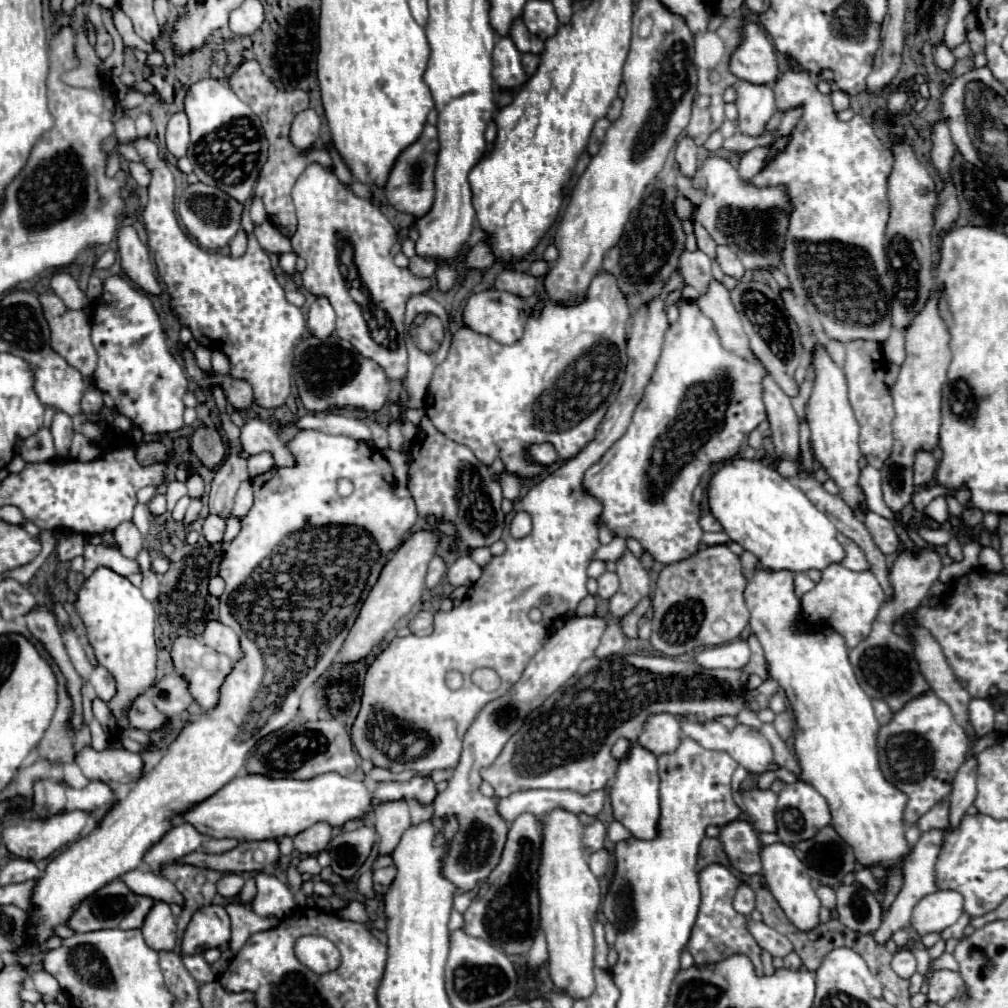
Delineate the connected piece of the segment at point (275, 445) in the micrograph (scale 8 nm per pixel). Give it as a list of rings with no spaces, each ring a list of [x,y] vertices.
[[[250,418],[240,428],[240,444],[248,454],[260,454],[264,450],[270,450],[274,454],[276,466],[292,466],[294,458],[284,446],[284,442],[274,434],[274,430],[262,422],[260,418]]]

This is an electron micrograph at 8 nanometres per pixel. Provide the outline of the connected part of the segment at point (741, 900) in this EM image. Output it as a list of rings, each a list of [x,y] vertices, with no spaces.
[[[746,884],[738,886],[732,904],[734,904],[734,910],[736,910],[736,912],[748,916],[748,914],[754,910],[754,892],[752,892],[752,888],[746,886]]]

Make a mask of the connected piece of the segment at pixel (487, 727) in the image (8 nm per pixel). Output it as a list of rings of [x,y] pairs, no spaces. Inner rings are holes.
[[[572,616],[566,620],[562,628],[558,628],[544,648],[530,660],[522,678],[506,696],[492,700],[486,708],[480,710],[474,724],[468,728],[464,736],[464,750],[460,756],[460,764],[454,770],[448,788],[440,792],[434,800],[434,822],[440,826],[440,818],[444,814],[456,814],[460,822],[458,836],[450,842],[448,856],[446,856],[446,878],[458,890],[470,890],[476,886],[478,880],[486,878],[500,862],[500,854],[506,842],[508,824],[498,816],[496,802],[480,794],[482,776],[480,770],[488,768],[498,754],[502,752],[504,744],[510,740],[512,734],[518,732],[524,718],[536,710],[548,696],[552,696],[562,684],[566,684],[574,672],[578,670],[580,662],[592,658],[600,644],[600,638],[606,630],[606,618],[602,616]]]

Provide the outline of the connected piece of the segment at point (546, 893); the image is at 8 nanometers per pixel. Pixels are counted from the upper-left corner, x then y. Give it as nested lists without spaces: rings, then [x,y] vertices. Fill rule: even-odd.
[[[554,808],[542,816],[542,854],[538,866],[540,926],[548,940],[550,978],[574,998],[594,992],[594,938],[592,924],[600,906],[598,878],[590,872],[582,850],[584,826],[578,814]]]

